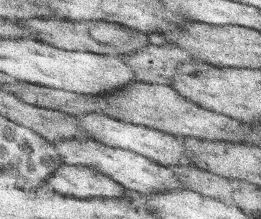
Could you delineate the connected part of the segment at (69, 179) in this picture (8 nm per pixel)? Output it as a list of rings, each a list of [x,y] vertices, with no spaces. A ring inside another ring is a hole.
[[[63,163],[46,181],[58,193],[82,197],[82,199],[127,197],[127,190],[121,183],[114,181],[99,169],[90,166]]]

